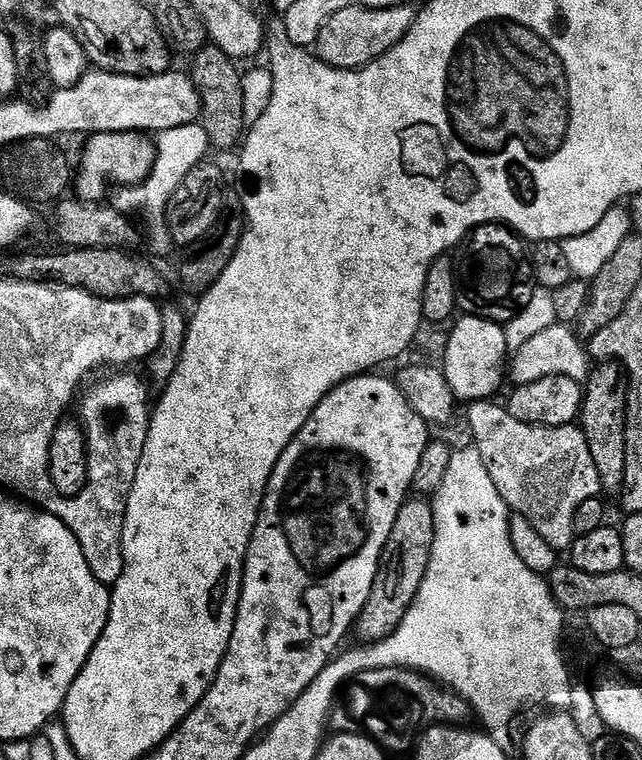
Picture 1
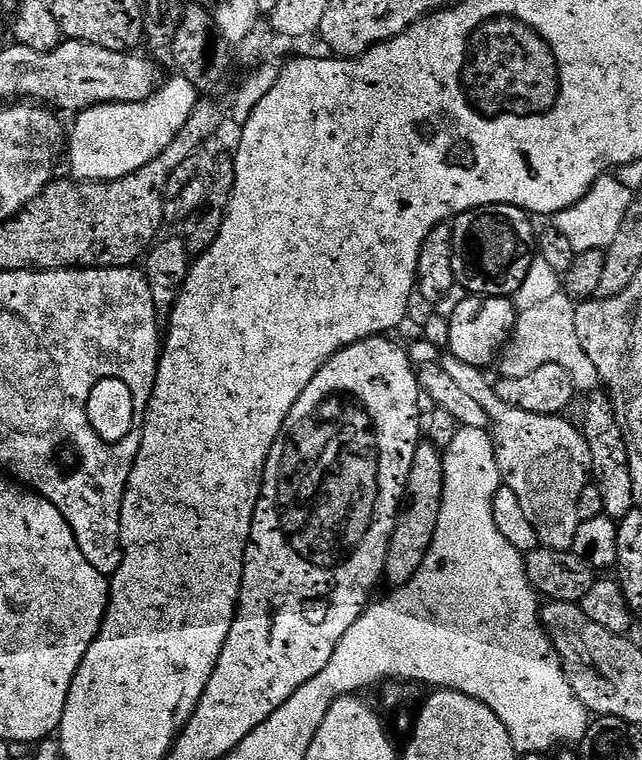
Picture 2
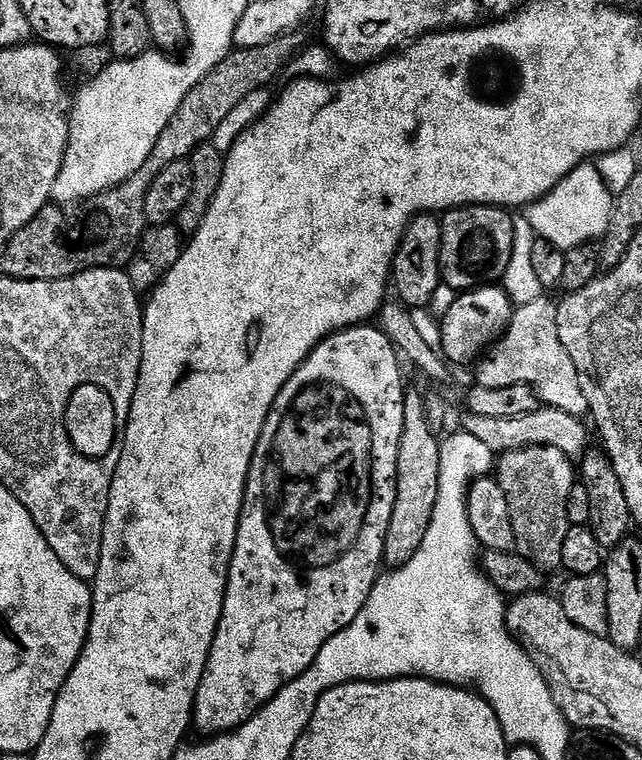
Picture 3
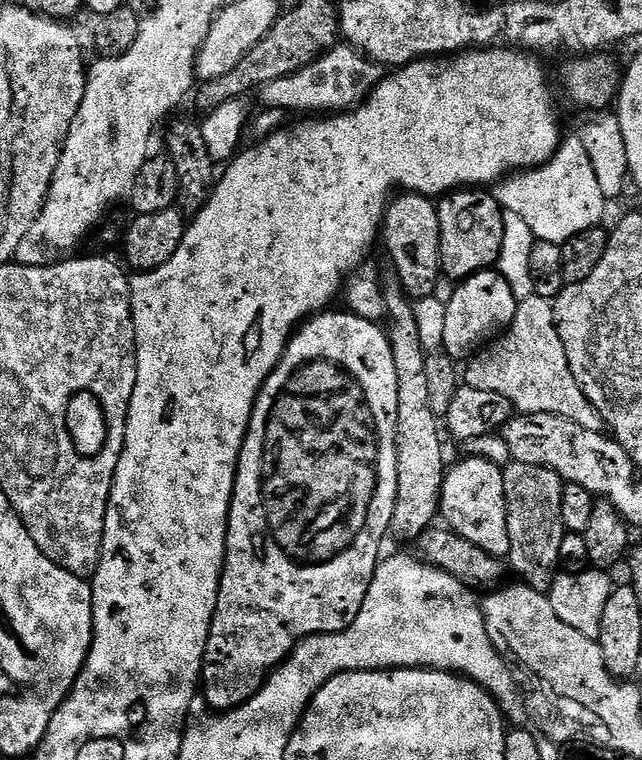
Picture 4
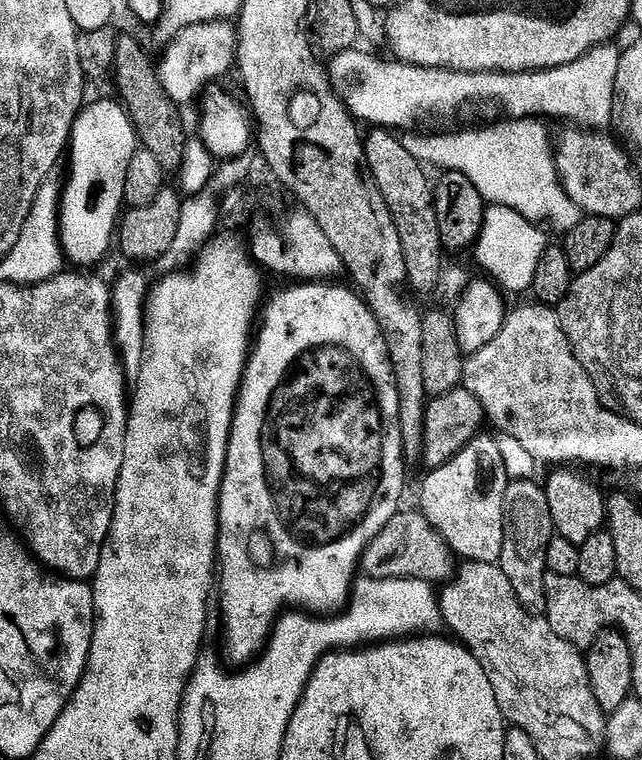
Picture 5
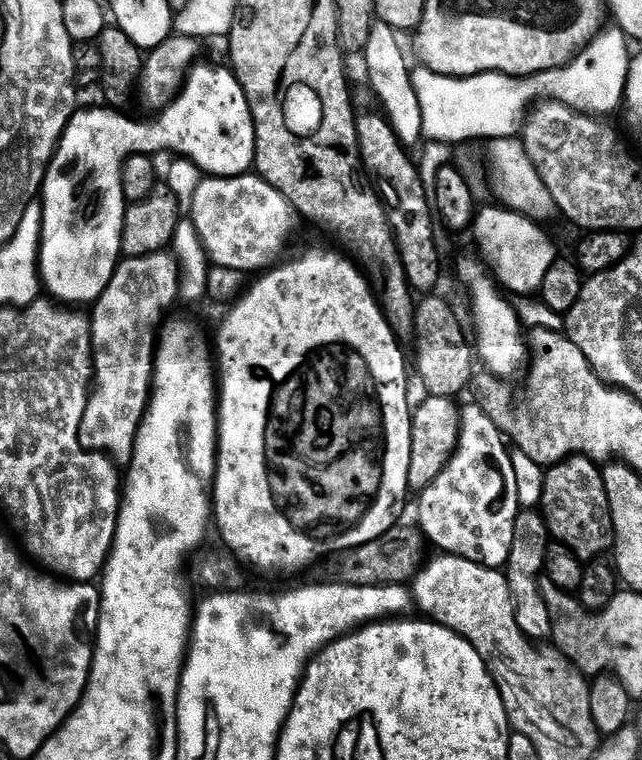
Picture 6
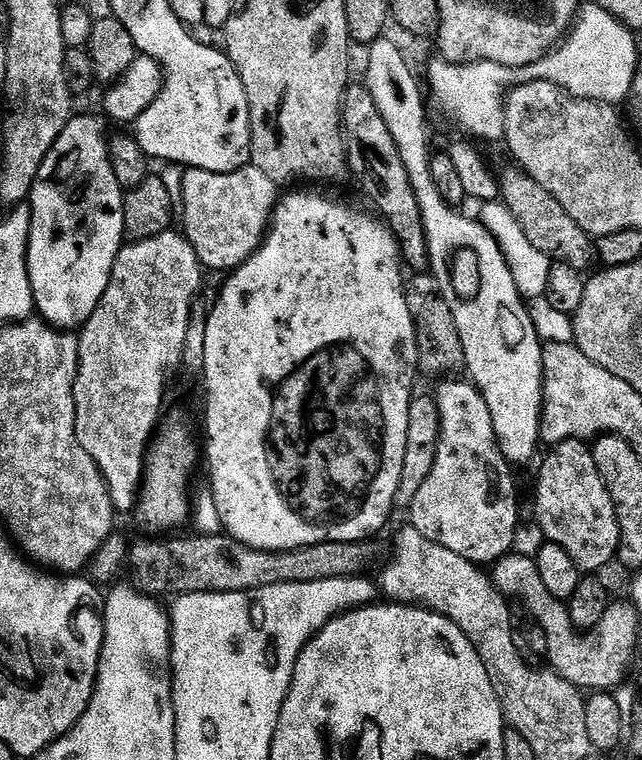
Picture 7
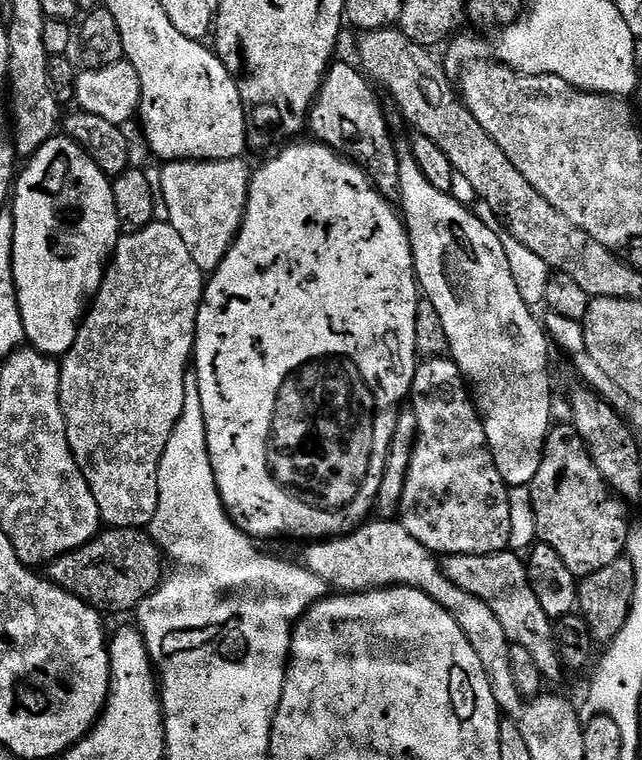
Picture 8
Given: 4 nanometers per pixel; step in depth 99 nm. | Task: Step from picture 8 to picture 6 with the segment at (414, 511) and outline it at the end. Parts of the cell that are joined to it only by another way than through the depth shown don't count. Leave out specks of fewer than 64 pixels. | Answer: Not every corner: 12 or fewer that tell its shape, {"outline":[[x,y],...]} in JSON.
{"outline":[[463,417],[418,496],[431,547],[507,565],[518,511],[505,437]]}

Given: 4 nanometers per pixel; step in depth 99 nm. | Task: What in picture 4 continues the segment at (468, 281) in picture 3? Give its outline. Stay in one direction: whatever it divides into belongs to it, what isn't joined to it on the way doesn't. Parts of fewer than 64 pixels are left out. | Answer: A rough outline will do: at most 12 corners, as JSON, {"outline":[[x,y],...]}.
{"outline":[[457,190],[439,201],[440,266],[463,282],[500,259],[495,195]]}

